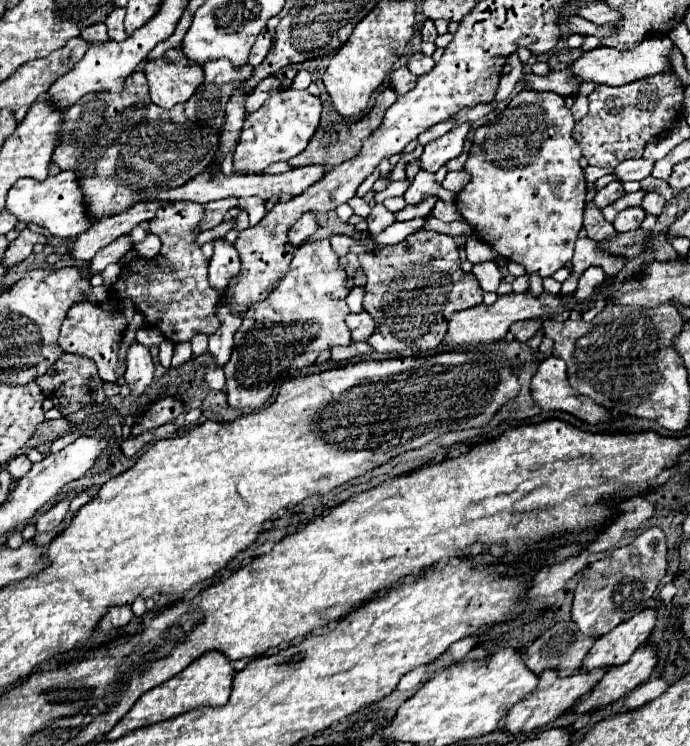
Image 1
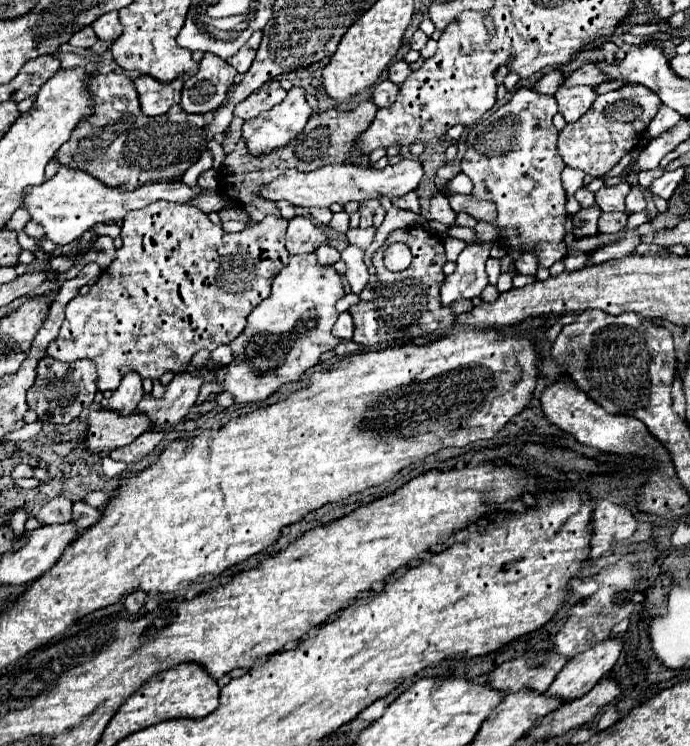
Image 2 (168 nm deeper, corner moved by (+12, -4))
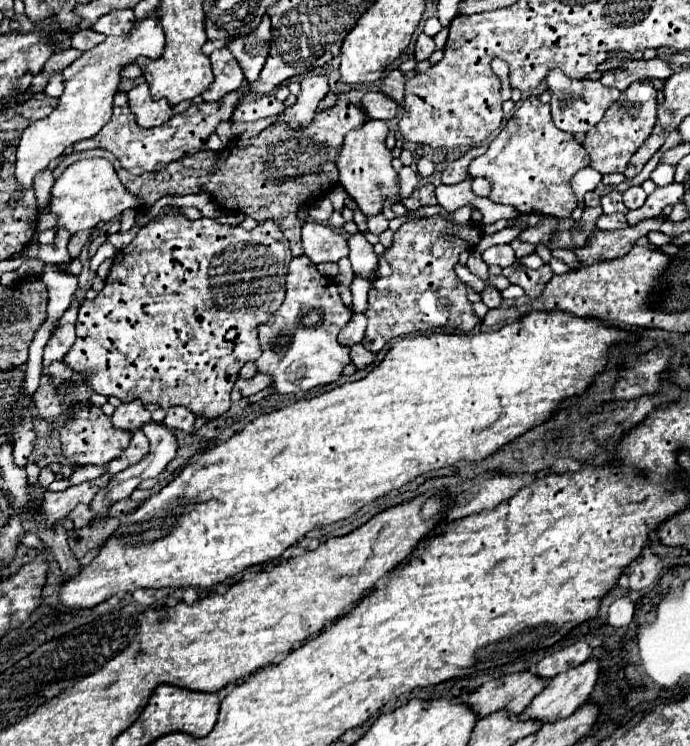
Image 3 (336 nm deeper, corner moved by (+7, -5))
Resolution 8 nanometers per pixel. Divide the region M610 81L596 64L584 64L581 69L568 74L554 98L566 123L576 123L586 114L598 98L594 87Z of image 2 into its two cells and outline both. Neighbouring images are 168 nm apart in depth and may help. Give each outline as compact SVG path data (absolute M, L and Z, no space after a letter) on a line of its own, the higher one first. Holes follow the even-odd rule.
M590 63L584 64L584 66L581 66L581 69L577 69L574 73L568 74L561 88L596 86L608 81L610 81L609 76L605 76L605 73L601 72L601 68L596 66L596 64Z
M574 86L571 88L558 88L554 98L557 101L558 109L566 123L576 123L586 114L593 101L598 98L595 86Z

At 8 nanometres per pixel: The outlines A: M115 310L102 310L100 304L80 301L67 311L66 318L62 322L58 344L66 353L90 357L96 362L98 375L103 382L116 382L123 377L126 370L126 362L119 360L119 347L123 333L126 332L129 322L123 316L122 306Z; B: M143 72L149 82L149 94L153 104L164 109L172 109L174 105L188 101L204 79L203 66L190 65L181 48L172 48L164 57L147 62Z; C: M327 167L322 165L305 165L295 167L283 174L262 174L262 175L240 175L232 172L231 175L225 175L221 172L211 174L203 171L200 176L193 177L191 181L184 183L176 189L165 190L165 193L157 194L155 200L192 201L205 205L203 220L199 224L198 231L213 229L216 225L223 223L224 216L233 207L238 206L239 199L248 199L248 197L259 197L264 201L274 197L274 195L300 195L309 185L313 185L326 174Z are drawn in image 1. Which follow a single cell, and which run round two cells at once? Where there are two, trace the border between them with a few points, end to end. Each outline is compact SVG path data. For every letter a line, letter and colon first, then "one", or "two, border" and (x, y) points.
A: one
B: one
C: two, border (238, 199), (233, 195), (228, 195), (204, 204)

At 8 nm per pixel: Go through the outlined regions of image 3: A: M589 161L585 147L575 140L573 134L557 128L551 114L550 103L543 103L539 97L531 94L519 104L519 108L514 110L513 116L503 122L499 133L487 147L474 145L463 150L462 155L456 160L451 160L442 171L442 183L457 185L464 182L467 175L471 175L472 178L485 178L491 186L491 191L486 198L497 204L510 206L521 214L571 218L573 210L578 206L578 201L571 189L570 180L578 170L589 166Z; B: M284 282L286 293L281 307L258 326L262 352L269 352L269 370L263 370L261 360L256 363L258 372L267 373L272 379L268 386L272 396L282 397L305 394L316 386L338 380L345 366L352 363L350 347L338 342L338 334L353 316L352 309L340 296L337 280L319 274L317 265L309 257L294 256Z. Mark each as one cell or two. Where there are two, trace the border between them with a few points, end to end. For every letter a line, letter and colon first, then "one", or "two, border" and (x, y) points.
A: two, border (485, 147), (482, 152), (470, 160), (467, 166), (468, 174)
B: one

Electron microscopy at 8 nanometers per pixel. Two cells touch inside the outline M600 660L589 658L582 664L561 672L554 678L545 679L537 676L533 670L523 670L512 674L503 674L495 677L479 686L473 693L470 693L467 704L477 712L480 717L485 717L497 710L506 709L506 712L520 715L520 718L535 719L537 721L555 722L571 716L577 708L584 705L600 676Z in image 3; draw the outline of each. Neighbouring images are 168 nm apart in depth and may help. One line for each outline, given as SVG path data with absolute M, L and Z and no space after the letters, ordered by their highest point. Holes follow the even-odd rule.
M589 658L582 664L569 668L569 670L561 672L558 676L548 679L545 689L537 694L537 697L533 698L531 704L521 712L520 718L524 720L535 719L547 723L571 716L577 708L580 708L581 705L588 701L590 694L593 693L600 676L600 665L600 660Z
M529 669L512 674L504 673L470 693L466 703L480 717L502 709L511 714L521 715L533 698L545 689L547 682L548 679L537 676Z

